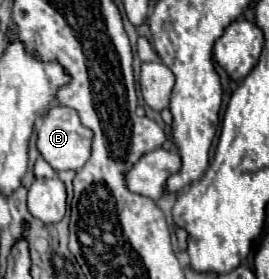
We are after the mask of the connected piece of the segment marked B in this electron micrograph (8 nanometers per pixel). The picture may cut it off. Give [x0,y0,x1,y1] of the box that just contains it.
[36,107,91,171]

